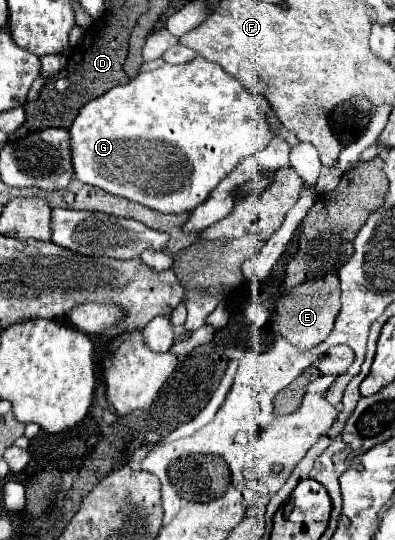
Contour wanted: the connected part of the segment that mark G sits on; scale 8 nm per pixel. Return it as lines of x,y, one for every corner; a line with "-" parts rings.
197,56
193,58
191,62
183,64
183,66
171,66
171,64
163,64
161,68
157,70
151,70
151,72
141,72
137,74
137,78
133,78
129,84
123,84
123,86
115,86
111,90
107,90
103,96
87,102
77,118
73,120
71,128
69,128
69,136
71,136
71,164
73,164
73,172
75,172
75,178
83,184
91,184
91,186
97,186
109,194
115,194
115,196
121,196
121,198
127,198
127,200
133,200
137,204
143,204
147,208
153,208
153,210
159,210
159,212
165,212
165,214
181,214
181,212
191,212
195,210
199,204
203,204
209,194
215,190
215,186
247,156
255,154
251,152
253,150
253,126
249,120
265,120
265,116
259,112
259,108
255,108
255,102
251,98
251,90
243,88
239,84
239,80
235,80
233,76
229,76
219,64
203,58
203,56

